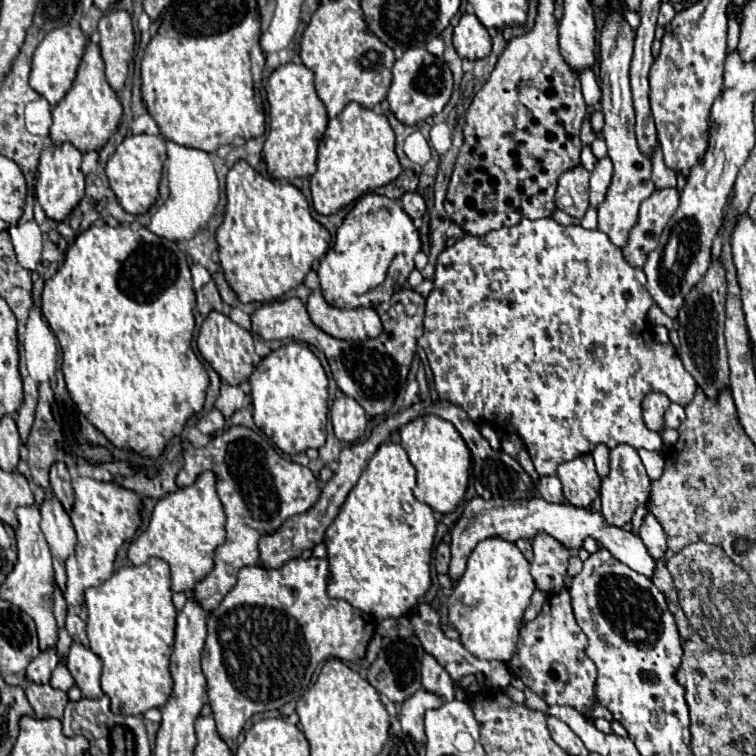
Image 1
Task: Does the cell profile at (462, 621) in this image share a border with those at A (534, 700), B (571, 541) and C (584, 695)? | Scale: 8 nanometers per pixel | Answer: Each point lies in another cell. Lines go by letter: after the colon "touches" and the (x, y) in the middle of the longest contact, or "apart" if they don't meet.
A: apart
B: touches (475, 547)
C: touches (516, 643)

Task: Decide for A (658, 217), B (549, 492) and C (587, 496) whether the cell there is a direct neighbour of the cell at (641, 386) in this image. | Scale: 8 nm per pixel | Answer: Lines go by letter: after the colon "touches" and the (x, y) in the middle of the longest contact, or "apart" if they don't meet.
A: touches (627, 261)
B: touches (547, 475)
C: touches (570, 460)

